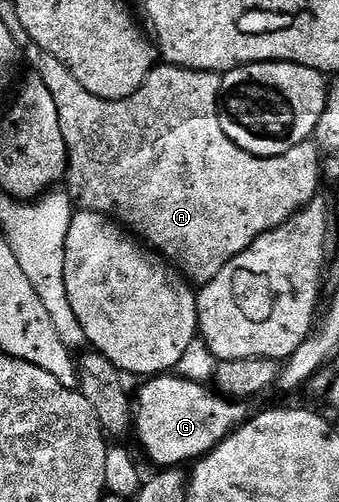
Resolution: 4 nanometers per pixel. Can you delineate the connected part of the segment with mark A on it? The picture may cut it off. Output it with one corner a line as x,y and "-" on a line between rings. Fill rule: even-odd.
47,54
39,57
40,68
38,74
42,82
46,82
46,90
54,96
54,106
58,106
58,122
62,126
62,138
66,142
68,151
68,170
66,173
66,191
73,201
85,212
97,212
109,217
123,226
131,235
139,238
149,249
155,250
163,259
167,260
185,280
196,286
203,286
220,273
226,265
242,250
249,248
262,234
282,226
294,214
298,214
311,200
317,199
322,181
322,149
312,140
303,140
294,150
286,150
281,156
252,156
242,150
222,130
218,101
220,98
219,72
199,72
189,68
179,68
173,64
161,63
152,69
142,82
140,89
129,100
103,100
90,94
79,81
70,74
70,70
58,58

